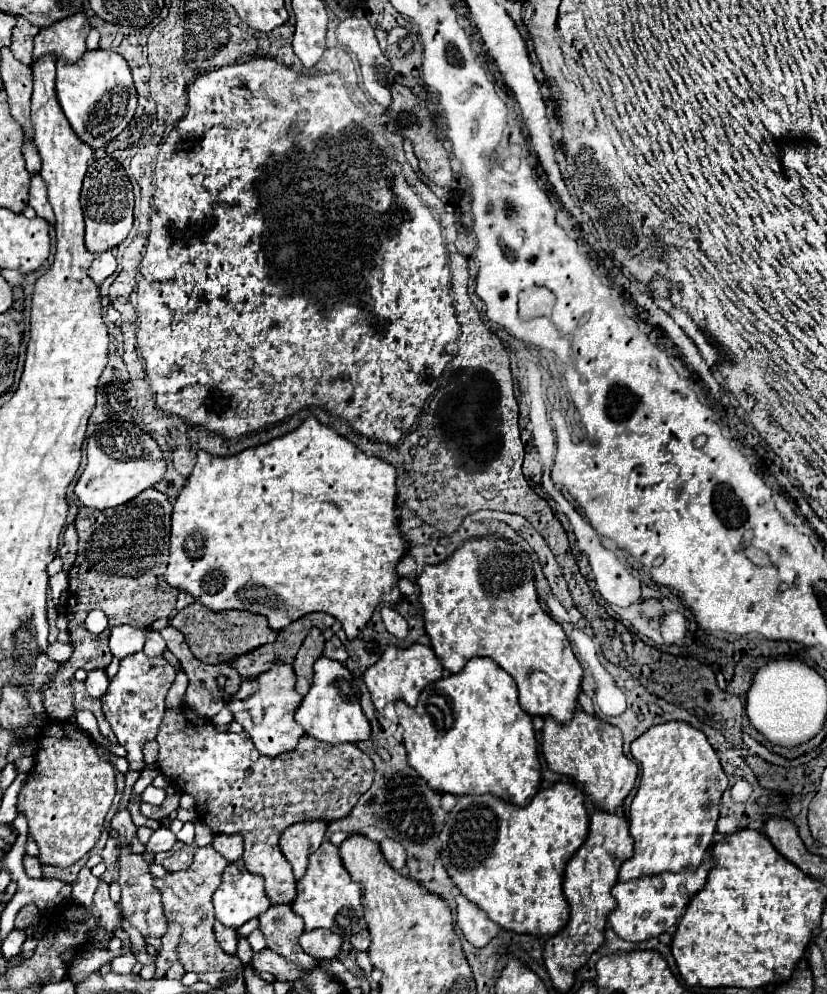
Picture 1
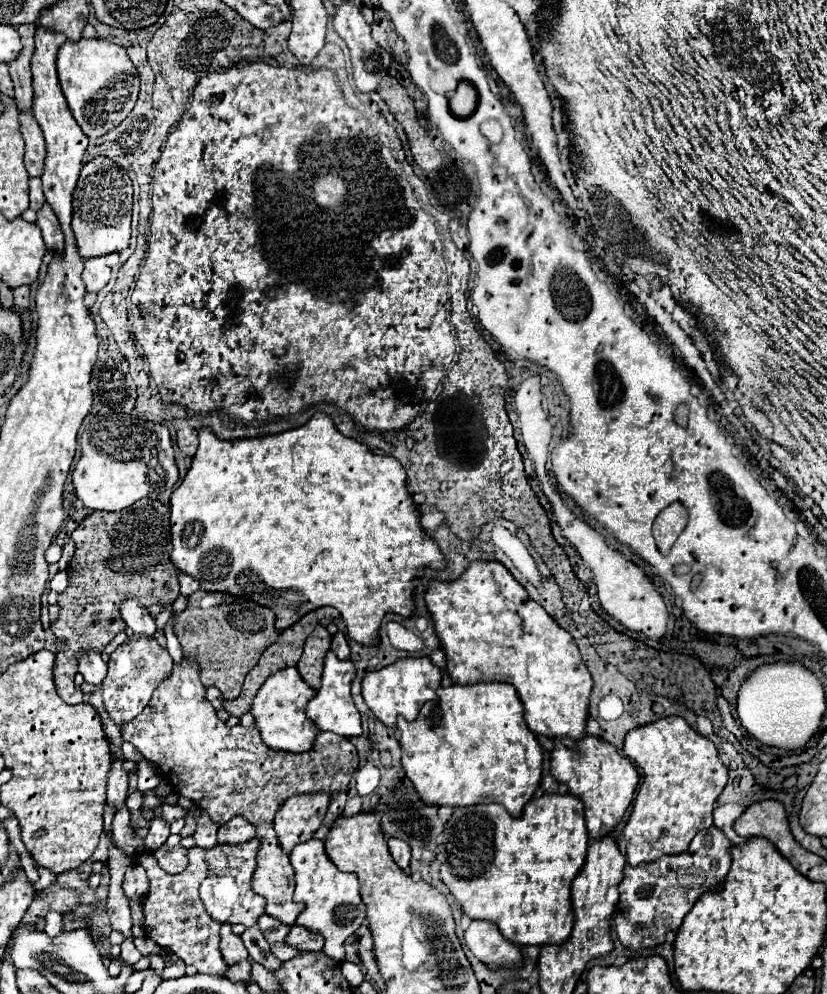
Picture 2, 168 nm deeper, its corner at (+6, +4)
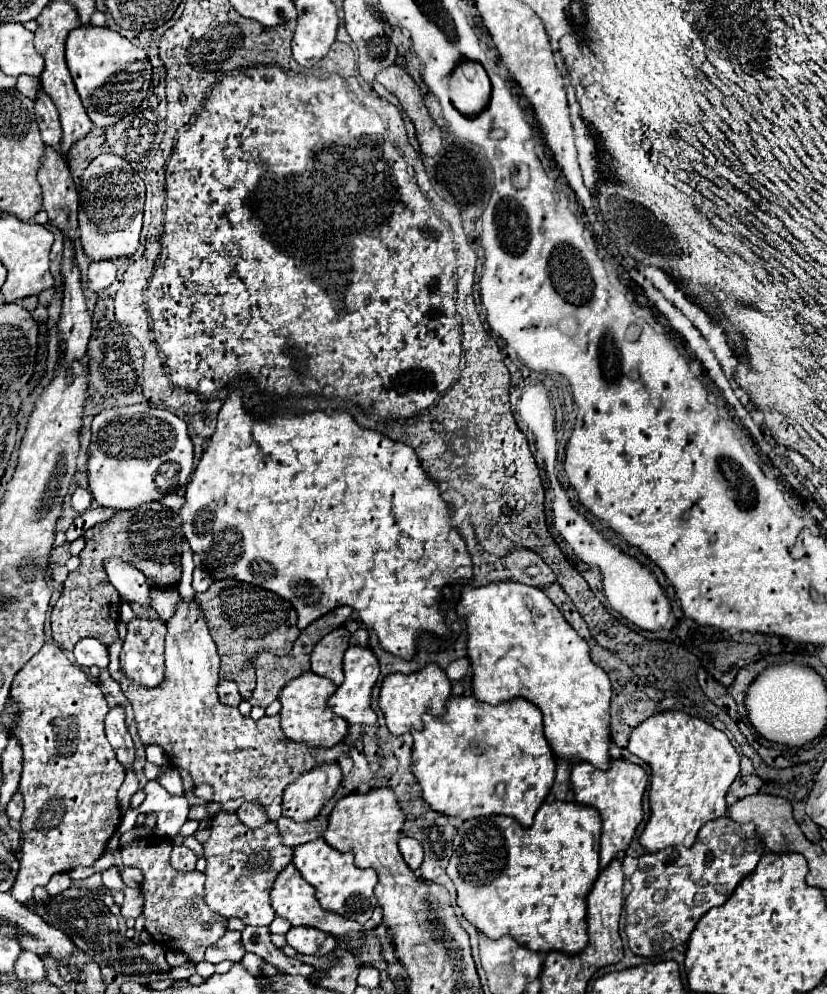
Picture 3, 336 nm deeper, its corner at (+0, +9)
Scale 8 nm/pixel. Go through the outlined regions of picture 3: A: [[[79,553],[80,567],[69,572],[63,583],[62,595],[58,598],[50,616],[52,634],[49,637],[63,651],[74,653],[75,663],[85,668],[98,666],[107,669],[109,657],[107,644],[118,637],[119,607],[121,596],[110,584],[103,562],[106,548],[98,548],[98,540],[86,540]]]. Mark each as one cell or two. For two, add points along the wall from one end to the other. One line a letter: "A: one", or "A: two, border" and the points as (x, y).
A: two, border (106, 645), (94, 637), (83, 637), (71, 650)

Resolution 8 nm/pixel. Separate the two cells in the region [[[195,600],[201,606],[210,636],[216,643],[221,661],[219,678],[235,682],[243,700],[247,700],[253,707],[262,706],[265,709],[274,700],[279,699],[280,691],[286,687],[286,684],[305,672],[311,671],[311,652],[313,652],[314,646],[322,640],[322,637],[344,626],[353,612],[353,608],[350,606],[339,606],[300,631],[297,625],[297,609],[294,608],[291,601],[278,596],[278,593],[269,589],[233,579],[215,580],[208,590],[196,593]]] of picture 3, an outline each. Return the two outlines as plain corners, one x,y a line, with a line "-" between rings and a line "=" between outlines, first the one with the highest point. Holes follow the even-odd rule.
233,579
215,580
208,590
196,593
195,600
201,606
210,636
216,643
216,649
221,661
219,678
235,682
238,685
240,697
248,701
252,697
257,681
256,673
250,663
251,656
269,652
281,657
291,652
301,632
297,625
297,609
294,608
291,601
278,596
278,593
=
339,606
334,608
331,612
327,612
322,618
315,620
313,624
309,624
307,628
301,630
300,636
296,639
294,647
290,653
286,656
276,656
269,652
262,652
251,656
251,665
257,676
256,686
252,692
252,697
248,700
251,706
257,706
265,708
270,706
274,700
279,699
280,691
286,687
294,678
298,678
305,672
311,671
311,652
313,652
314,646
322,640
322,637
329,635
333,630
344,626
350,614
352,614
353,608
350,606

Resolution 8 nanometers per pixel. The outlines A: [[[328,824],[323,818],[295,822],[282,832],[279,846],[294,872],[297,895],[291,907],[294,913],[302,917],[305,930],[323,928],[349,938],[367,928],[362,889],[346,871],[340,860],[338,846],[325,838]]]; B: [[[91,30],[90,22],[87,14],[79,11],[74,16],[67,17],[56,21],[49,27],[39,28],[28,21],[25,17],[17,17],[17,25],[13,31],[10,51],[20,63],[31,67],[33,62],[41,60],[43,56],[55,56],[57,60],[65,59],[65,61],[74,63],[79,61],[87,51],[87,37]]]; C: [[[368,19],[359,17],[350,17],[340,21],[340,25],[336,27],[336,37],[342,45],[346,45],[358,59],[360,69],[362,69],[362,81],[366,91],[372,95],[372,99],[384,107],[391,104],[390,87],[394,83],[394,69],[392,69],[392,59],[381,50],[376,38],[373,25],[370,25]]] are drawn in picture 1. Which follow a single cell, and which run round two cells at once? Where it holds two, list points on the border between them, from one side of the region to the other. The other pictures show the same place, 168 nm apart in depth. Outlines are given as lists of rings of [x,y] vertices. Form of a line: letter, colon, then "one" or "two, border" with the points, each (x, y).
A: two, border (325, 838), (308, 858), (305, 873), (296, 880)
B: two, border (40, 28), (33, 37), (33, 61)
C: one

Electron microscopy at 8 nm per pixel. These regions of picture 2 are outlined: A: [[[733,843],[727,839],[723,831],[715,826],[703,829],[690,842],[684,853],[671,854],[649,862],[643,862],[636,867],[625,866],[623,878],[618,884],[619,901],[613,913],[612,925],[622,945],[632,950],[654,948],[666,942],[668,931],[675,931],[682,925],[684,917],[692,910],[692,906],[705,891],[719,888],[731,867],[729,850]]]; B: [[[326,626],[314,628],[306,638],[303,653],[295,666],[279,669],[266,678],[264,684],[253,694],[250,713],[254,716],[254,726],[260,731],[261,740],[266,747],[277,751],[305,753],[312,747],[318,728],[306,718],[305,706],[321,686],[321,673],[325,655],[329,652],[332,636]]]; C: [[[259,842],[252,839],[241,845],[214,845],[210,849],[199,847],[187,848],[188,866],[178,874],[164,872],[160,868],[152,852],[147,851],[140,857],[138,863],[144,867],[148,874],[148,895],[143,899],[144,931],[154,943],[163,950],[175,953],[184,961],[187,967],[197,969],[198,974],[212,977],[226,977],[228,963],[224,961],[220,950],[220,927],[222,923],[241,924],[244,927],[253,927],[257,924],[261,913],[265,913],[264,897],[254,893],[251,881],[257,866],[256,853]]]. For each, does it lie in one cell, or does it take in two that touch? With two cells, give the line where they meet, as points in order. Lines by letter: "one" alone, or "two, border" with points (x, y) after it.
A: one
B: two, border (295, 666), (294, 668), (298, 674), (315, 690)
C: two, border (207, 849), (204, 854), (207, 873), (199, 884), (198, 895), (207, 914), (220, 924)

